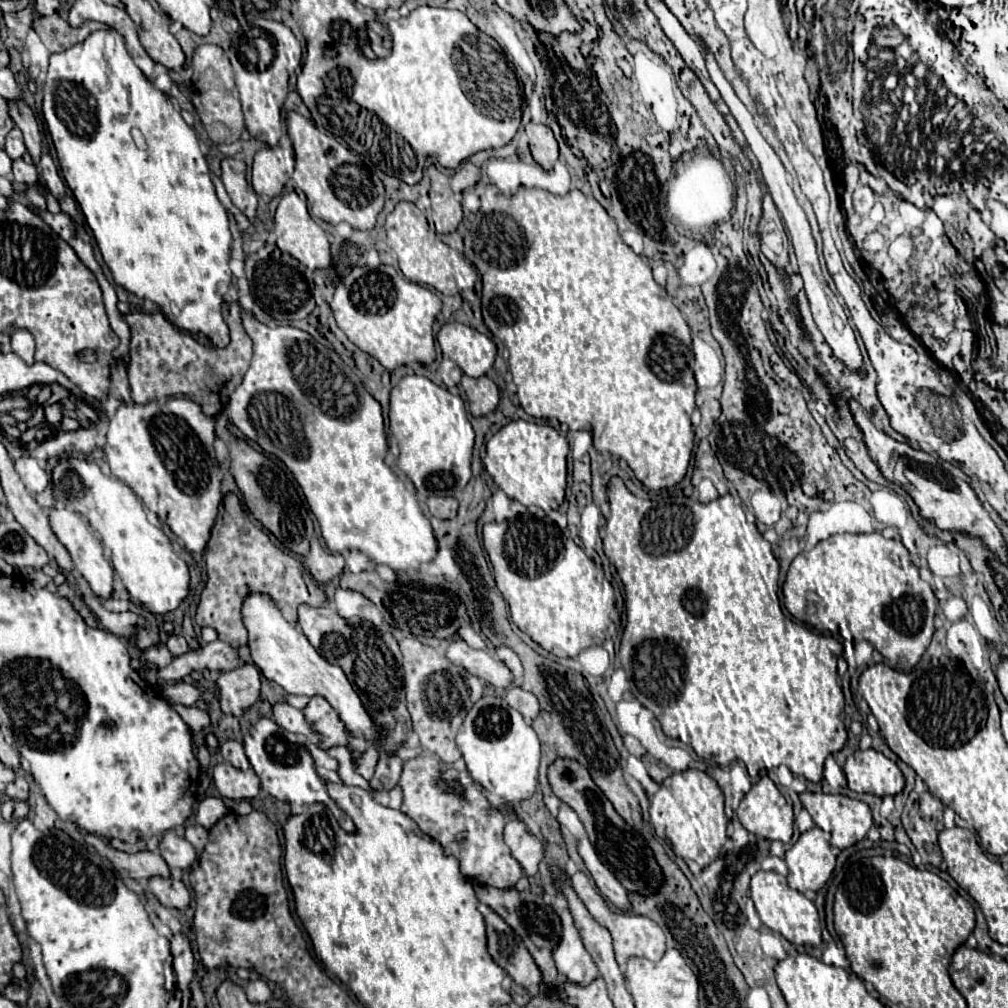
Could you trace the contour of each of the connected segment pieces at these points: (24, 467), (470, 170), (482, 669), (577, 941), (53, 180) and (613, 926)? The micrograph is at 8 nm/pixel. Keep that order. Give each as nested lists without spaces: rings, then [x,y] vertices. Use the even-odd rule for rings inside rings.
[[[21,457],[15,461],[15,471],[19,473],[21,481],[25,483],[25,487],[37,495],[41,491],[45,491],[45,487],[49,485],[49,477],[47,473],[39,467],[39,463],[33,457]]]
[[[465,161],[463,165],[459,165],[459,167],[457,167],[455,175],[451,177],[451,189],[453,189],[455,193],[461,193],[463,189],[473,187],[479,179],[481,179],[479,169],[477,169],[471,161]]]
[[[453,639],[447,647],[445,657],[451,663],[463,667],[467,673],[471,673],[499,689],[505,689],[513,681],[511,671],[501,661],[493,659],[487,651],[471,649],[463,639]]]
[[[557,895],[555,899],[555,911],[559,913],[561,921],[563,921],[563,935],[561,935],[561,943],[553,953],[557,971],[561,975],[567,977],[567,981],[585,987],[587,983],[595,981],[599,977],[599,971],[591,959],[591,955],[587,953],[587,949],[581,943],[581,937],[575,929],[573,917],[569,913],[567,901],[563,895]]]
[[[49,153],[41,155],[37,167],[39,167],[41,177],[43,177],[45,185],[49,187],[49,191],[55,197],[63,197],[65,195],[65,183],[63,183],[63,179],[61,179],[61,175],[59,175],[59,171],[57,171],[57,167],[55,167],[55,163],[53,163],[53,159],[51,159]]]
[[[579,871],[571,877],[571,883],[573,883],[573,889],[577,891],[577,895],[581,897],[581,901],[585,903],[585,907],[589,909],[589,913],[603,925],[609,929],[611,937],[613,937],[613,947],[615,947],[615,955],[617,955],[617,963],[621,965],[621,969],[625,967],[627,959],[629,957],[645,957],[645,959],[653,959],[653,961],[659,961],[665,953],[665,935],[661,931],[661,927],[651,921],[649,917],[643,917],[643,915],[625,915],[621,911],[611,911],[605,903],[605,899],[593,889],[587,885],[587,877]]]

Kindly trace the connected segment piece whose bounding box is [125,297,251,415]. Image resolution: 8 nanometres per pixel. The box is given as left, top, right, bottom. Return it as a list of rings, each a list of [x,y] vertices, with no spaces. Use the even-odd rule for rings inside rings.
[[[227,297],[231,311],[231,343],[225,349],[203,347],[191,335],[179,331],[161,313],[131,313],[125,321],[131,329],[131,363],[129,383],[131,399],[135,403],[147,403],[155,399],[155,389],[163,389],[163,395],[185,395],[203,407],[205,415],[217,415],[229,401],[233,389],[243,381],[251,363],[251,339],[241,323],[239,301]]]

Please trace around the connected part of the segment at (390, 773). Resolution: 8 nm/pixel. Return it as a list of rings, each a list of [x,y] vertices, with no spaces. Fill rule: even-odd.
[[[299,607],[299,627],[303,629],[309,643],[323,655],[329,663],[339,665],[353,689],[359,693],[365,709],[373,717],[377,725],[381,725],[387,733],[387,739],[379,745],[381,759],[377,763],[375,775],[369,781],[369,787],[373,793],[385,793],[391,791],[399,775],[403,771],[401,761],[395,757],[395,749],[409,739],[411,735],[411,717],[405,705],[405,691],[403,691],[403,673],[393,657],[393,653],[387,649],[387,645],[381,639],[381,633],[367,621],[351,619],[349,623],[337,615],[333,607]]]

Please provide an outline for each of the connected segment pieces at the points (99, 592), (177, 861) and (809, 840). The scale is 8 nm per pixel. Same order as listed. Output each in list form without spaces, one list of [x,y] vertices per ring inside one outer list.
[[[69,499],[57,501],[55,508],[51,509],[51,513],[49,513],[49,519],[51,519],[53,533],[69,551],[75,569],[85,577],[85,581],[89,583],[89,587],[93,589],[93,593],[99,599],[109,599],[113,593],[113,565],[110,561],[110,553],[105,550],[101,535],[91,527],[91,523],[85,515],[75,511],[75,507]]]
[[[167,831],[159,843],[159,853],[171,869],[191,869],[197,861],[197,853],[183,837],[175,831]]]
[[[813,827],[801,833],[799,841],[785,853],[789,869],[787,881],[795,891],[819,891],[835,869],[835,855],[829,845],[829,835]]]

